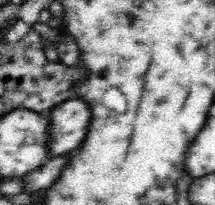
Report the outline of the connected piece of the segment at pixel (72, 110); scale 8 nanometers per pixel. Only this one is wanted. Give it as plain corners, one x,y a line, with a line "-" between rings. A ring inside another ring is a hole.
69,99
52,106
51,109
45,111
45,116
48,119
48,140
46,141
46,153
48,154
46,157
47,159
53,159
53,157
67,155
81,145
81,137
88,130
91,110
80,99

